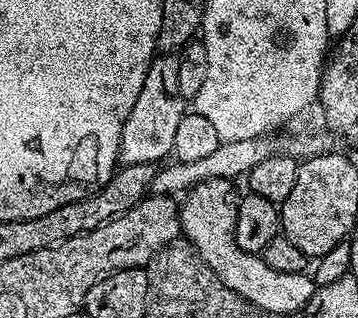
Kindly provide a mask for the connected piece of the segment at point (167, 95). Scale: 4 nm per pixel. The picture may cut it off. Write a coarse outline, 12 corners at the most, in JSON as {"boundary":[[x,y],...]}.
{"boundary":[[179,58],[152,59],[121,130],[120,165],[171,156]]}

